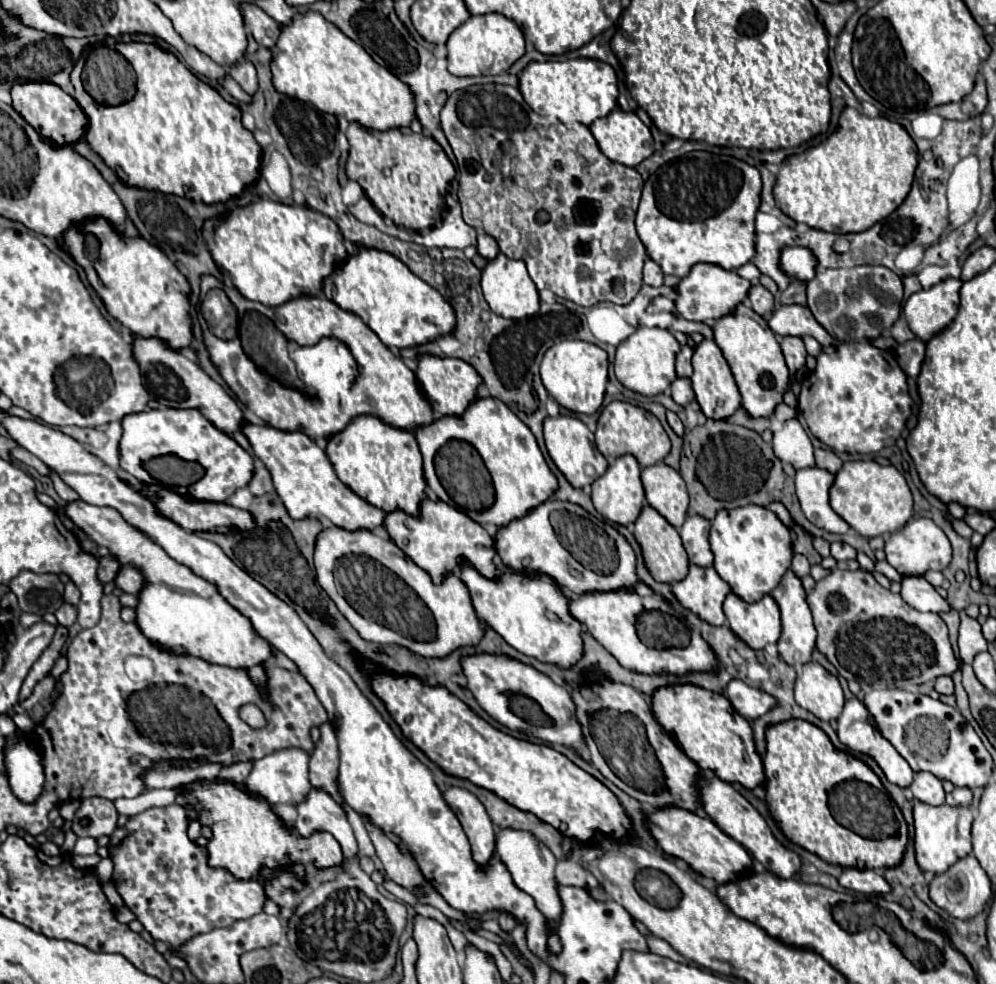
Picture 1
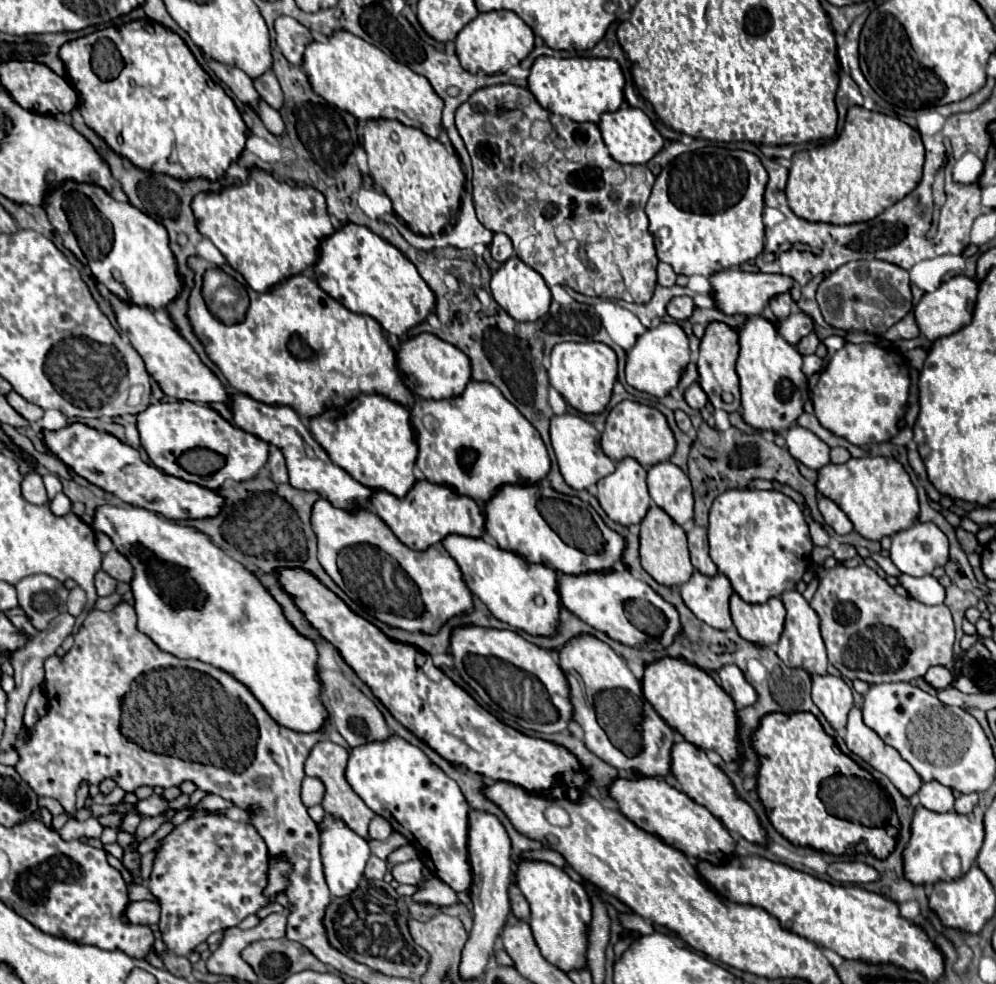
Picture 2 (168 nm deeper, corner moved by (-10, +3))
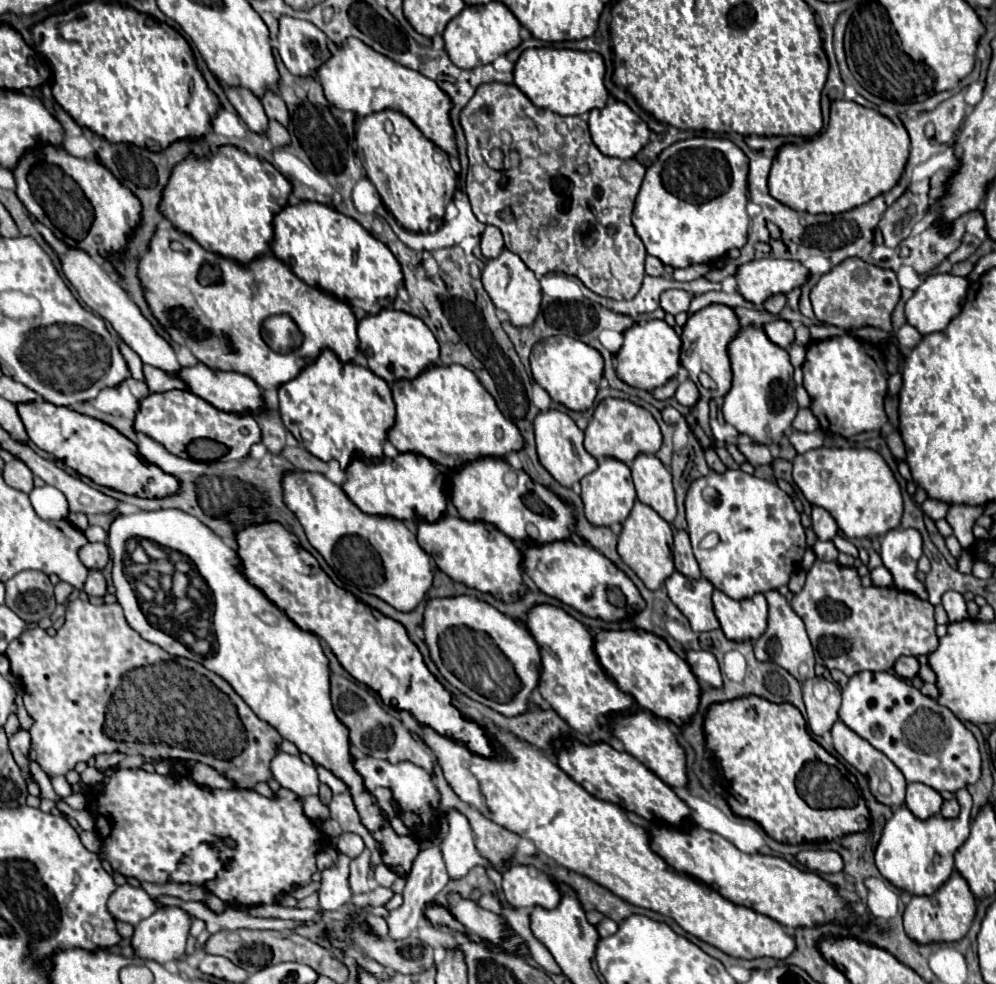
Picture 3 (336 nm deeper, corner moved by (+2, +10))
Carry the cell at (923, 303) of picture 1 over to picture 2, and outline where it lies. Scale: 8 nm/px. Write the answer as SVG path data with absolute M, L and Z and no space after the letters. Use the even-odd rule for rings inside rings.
M966 275L952 277L952 279L944 281L936 291L924 293L924 297L920 299L920 303L914 309L920 333L928 341L936 341L940 337L952 335L952 333L960 331L962 327L966 327L972 321L972 311L974 311L974 305L976 305L976 295L978 295L978 283L974 279L970 279L970 277L966 277Z

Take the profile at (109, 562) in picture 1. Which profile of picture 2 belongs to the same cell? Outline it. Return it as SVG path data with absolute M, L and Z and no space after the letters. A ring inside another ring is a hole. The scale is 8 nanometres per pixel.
M98 571L96 573L96 591L98 591L98 597L106 597L106 595L112 595L116 591L116 579L112 579L108 573L104 571Z

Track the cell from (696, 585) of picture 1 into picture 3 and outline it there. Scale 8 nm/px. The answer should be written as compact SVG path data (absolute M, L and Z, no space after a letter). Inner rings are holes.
M674 572L666 582L664 588L676 608L690 620L694 632L706 632L718 628L718 618L712 606L712 592L714 586L706 578L688 578L680 572Z

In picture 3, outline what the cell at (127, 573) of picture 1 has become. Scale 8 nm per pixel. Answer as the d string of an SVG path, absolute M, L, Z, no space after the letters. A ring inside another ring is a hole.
M88 542L84 548L80 548L80 560L90 570L102 570L110 562L108 546L102 542L98 542L98 544Z

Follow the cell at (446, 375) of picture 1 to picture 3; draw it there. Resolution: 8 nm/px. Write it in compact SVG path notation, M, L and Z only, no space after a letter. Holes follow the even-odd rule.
M384 310L376 316L362 318L358 322L358 338L368 368L388 384L398 380L414 380L426 368L436 366L440 358L440 346L430 328L420 318L398 310Z

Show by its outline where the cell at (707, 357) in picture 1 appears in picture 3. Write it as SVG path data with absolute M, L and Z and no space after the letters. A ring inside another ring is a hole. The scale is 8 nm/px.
M710 304L706 308L690 314L688 322L684 324L680 362L688 370L688 376L692 378L692 382L698 386L702 398L706 398L706 400L710 400L712 396L720 396L722 398L730 390L732 370L730 370L730 360L728 360L726 346L736 336L738 330L740 330L740 324L738 324L738 318L736 318L734 310L730 306L724 306L724 304ZM700 372L706 372L716 382L716 392L710 392L706 388L702 388L702 384L698 380Z

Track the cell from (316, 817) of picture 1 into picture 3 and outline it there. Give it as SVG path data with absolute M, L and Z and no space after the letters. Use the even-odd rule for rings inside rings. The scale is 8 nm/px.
M338 850L338 858L334 866L322 870L322 880L320 880L322 910L338 910L352 898L352 890L348 886L348 864L350 858Z

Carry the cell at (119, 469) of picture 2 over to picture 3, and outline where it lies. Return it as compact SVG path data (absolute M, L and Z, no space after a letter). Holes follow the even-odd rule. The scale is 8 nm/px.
M48 402L18 404L18 414L26 426L28 438L38 448L46 450L80 476L86 476L100 486L140 498L166 498L180 492L180 480L176 476L142 458L138 446L106 422L78 414L70 408L56 408Z

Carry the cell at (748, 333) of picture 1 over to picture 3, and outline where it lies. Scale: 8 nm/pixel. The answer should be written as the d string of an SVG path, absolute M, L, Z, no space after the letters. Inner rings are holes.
M754 324L742 328L736 338L728 344L728 356L732 364L732 388L724 396L722 414L740 434L752 436L756 442L770 444L784 436L792 426L798 404L794 400L792 364L788 352L774 344L766 332Z

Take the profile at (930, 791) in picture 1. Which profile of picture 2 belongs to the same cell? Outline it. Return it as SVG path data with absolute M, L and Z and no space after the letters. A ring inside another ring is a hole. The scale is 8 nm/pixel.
M930 781L930 783L924 783L918 791L918 799L920 799L920 805L934 811L934 813L950 813L954 811L954 795L952 795L952 789L936 783L936 781Z

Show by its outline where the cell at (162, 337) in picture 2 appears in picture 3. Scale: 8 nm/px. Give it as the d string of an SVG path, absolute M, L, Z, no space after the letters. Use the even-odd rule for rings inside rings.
M70 248L66 256L60 256L60 260L62 260L62 270L64 270L66 278L78 290L80 298L84 300L84 304L90 306L90 310L94 310L100 318L104 318L106 322L110 322L112 328L116 330L116 334L120 336L120 340L124 340L140 356L140 360L144 364L160 368L170 378L178 378L180 376L182 366L178 364L172 346L152 328L152 324L144 318L144 314L140 312L140 308L134 304L134 300L116 282L116 278L112 274L108 274L92 256L88 256L86 252L80 252L76 248Z

